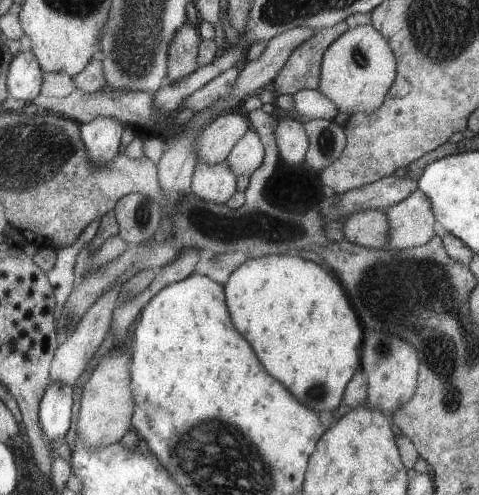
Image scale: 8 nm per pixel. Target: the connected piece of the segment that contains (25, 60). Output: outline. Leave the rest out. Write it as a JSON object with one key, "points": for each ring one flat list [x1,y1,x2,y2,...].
{"points":[[20,51,14,57,9,72,9,93,12,98,32,102,38,97,42,84,42,70,38,68,37,55,33,51]]}

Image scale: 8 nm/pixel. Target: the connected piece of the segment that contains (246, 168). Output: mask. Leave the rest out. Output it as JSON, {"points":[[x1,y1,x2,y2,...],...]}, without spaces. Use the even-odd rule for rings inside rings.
{"points":[[248,131,237,140,227,161,238,176,251,176,265,160,265,145,257,132]]}

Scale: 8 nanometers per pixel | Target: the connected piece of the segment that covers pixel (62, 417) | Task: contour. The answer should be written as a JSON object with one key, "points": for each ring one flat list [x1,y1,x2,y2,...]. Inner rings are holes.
{"points":[[54,381,47,386,47,389,45,390,45,393,43,394,42,400,39,404,38,418,43,433,47,436,47,439,51,440,50,444,52,452,54,440,60,437,64,437,68,432,68,429,70,428,70,422,72,422,72,404,74,404,74,401,72,399,73,387,74,386,66,383,59,383,58,381]]}

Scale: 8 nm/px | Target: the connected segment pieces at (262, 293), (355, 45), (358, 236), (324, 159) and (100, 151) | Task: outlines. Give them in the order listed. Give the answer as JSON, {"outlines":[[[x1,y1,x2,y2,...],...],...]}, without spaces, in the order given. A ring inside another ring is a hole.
{"outlines":[[[286,253,248,258,230,274,224,290,234,326,254,346,254,350,258,350,257,357,266,362,266,370,270,370,270,374,310,410,336,410,343,400,344,388,348,388,360,364,360,344,363,344,360,320,340,282,318,263,303,259,298,253]],[[360,25,346,30,338,42,330,47,326,62,321,62,319,91,330,99,338,112,352,116,356,113,372,114,384,102,390,86,396,78,397,62,389,41,372,25]],[[362,209,343,220,344,238,351,243,379,248,389,242,389,217,380,209]],[[314,119,303,125,309,131,308,166,322,170,341,157,347,143,343,127,331,119]],[[96,117,89,123,81,123,81,137,89,151,93,165,106,165,120,150,124,126,112,117]]]}

